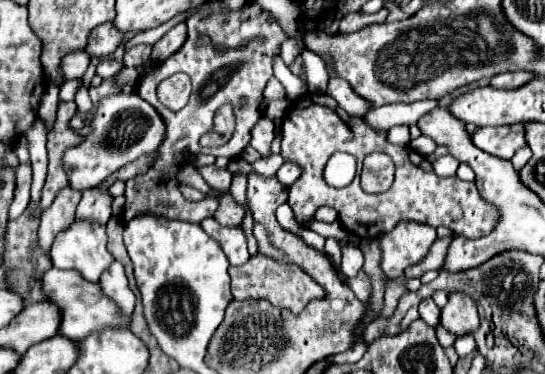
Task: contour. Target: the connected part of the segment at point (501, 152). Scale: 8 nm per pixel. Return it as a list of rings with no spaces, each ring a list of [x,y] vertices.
[[[526,123],[504,125],[504,127],[478,127],[472,133],[472,143],[482,151],[496,155],[500,159],[512,159],[514,151],[526,145],[524,127]]]

